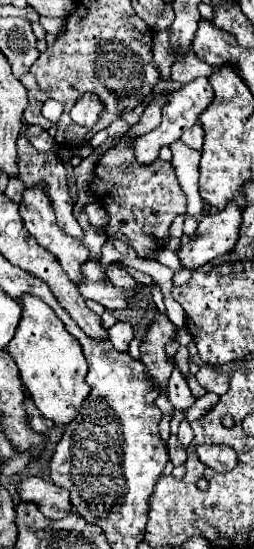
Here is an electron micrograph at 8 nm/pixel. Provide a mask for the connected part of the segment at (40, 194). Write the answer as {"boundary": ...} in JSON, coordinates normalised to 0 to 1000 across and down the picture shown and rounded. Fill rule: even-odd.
{"boundary":[[[165,335],[94,346],[87,364],[79,364],[79,393],[87,393],[87,401],[94,401],[102,419],[142,434],[142,441],[150,441],[165,452],[197,455],[197,459],[228,470],[228,477],[236,477],[236,485],[252,488],[252,495],[268,499],[268,506],[307,517],[307,514],[323,510],[323,506],[315,506],[315,481],[346,474],[346,455],[339,455],[331,444],[291,444],[291,437],[276,437],[276,430],[260,430],[260,426],[228,415],[205,368],[197,368],[189,350],[181,350],[181,342],[173,342]]]}

